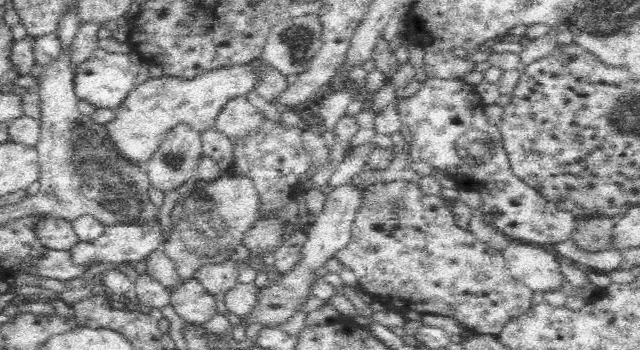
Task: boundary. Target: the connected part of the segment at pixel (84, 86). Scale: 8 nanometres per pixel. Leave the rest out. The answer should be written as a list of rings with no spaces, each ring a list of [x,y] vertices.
[[[95,47],[87,59],[74,68],[74,92],[79,101],[87,101],[96,108],[118,108],[135,87],[137,59],[132,54],[112,53]]]

